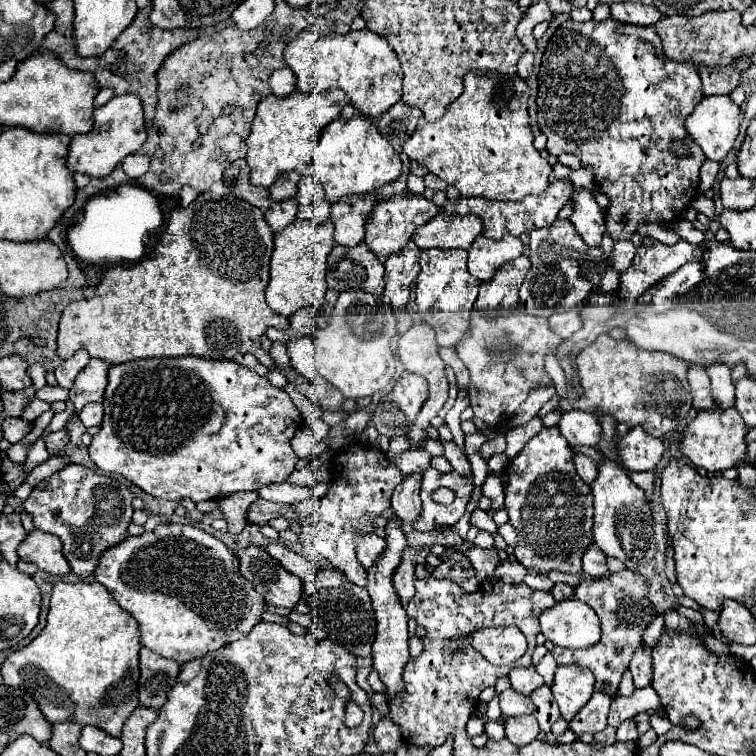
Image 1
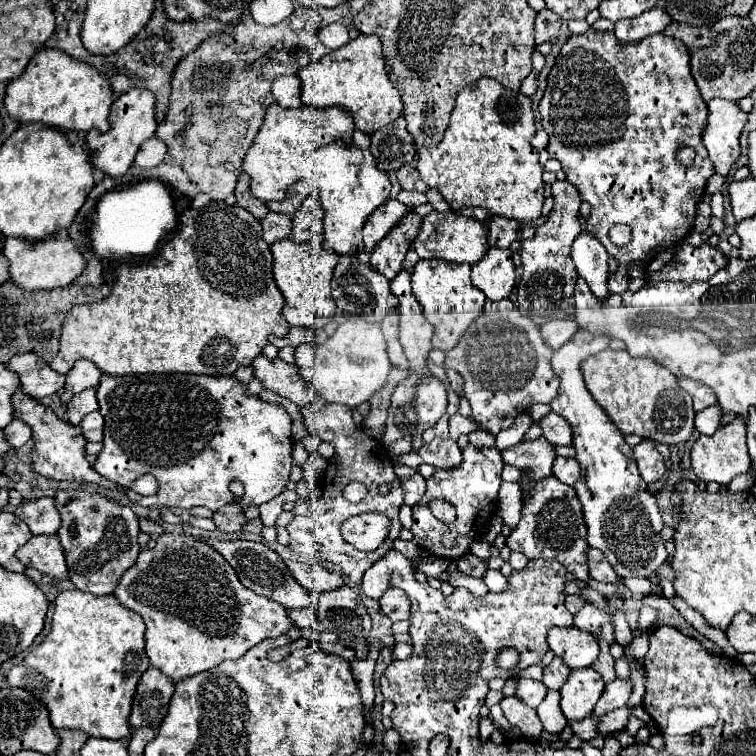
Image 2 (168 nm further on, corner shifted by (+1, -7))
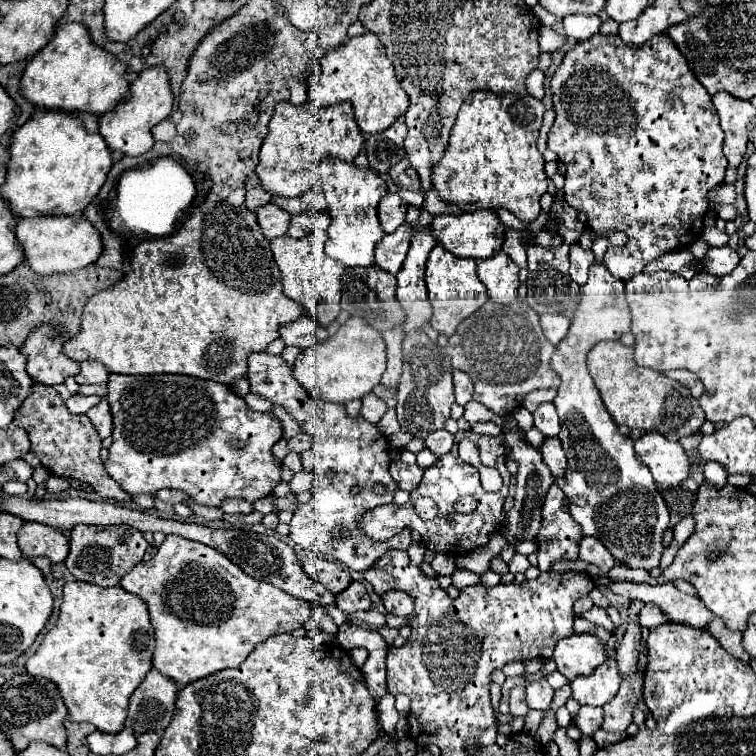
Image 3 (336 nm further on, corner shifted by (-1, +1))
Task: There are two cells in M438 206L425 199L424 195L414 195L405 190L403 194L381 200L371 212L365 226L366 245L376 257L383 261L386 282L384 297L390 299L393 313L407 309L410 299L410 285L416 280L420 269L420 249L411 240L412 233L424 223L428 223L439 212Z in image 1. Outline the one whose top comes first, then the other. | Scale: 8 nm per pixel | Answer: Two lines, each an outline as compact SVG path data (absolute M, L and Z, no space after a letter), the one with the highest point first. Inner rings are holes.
M405 190L403 194L394 196L391 199L381 200L375 205L371 216L367 219L364 241L372 253L385 262L386 258L397 256L406 247L406 244L411 241L415 229L420 228L424 223L428 223L439 210L438 206L425 199L423 194L414 195Z
M411 240L397 256L386 258L384 264L386 282L384 297L390 299L393 313L407 309L410 285L416 280L420 269L420 249Z

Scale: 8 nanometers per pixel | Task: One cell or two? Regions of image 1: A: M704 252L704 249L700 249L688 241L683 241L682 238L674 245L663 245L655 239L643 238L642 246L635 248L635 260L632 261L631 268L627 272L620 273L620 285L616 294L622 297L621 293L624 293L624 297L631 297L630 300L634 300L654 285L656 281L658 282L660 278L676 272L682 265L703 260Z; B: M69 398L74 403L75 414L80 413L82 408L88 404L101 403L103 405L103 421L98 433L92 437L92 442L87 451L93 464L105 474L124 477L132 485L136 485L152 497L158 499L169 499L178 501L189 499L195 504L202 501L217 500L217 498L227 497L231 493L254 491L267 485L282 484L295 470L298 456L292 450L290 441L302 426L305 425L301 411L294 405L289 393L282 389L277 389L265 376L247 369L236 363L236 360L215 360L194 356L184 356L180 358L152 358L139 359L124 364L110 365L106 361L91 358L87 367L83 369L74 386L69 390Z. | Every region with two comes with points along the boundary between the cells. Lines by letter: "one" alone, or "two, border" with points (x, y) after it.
A: one
B: two, border (111, 366), (107, 371), (107, 383), (103, 390), (102, 403)

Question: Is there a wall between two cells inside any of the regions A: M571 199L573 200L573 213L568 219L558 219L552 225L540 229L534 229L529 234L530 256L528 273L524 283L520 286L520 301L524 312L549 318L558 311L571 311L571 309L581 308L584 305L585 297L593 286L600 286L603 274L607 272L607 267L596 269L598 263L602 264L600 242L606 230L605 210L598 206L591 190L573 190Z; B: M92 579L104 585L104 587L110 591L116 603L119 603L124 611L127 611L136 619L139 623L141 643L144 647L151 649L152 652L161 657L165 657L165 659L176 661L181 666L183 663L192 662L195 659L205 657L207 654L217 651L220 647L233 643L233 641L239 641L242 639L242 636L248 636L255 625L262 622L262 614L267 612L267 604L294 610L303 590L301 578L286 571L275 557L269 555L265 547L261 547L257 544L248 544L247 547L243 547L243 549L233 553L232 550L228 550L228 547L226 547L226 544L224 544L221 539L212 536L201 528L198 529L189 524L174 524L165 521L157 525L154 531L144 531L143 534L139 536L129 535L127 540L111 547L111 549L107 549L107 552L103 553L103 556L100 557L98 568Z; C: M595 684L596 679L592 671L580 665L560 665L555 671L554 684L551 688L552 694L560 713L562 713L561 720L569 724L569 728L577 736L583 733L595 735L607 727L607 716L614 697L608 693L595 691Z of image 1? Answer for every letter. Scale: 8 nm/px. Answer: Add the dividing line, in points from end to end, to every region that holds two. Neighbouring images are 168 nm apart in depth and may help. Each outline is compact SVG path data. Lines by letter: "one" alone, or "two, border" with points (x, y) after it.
A: two, border (569, 218), (577, 234), (589, 247), (599, 247)
B: two, border (235, 553), (239, 564), (239, 572), (267, 603)
C: two, border (595, 691), (569, 721), (569, 724)

